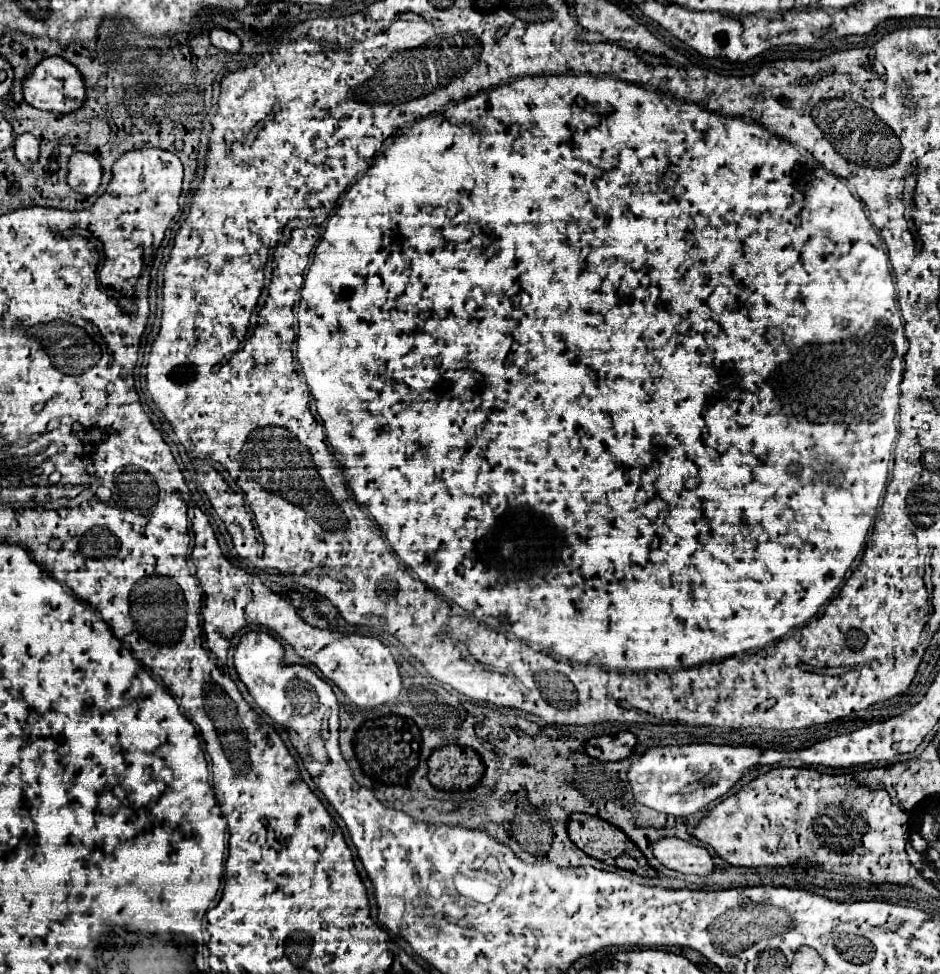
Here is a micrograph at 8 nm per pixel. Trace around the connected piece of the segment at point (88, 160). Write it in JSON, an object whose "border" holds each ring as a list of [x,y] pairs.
{"border":[[[77,152],[69,158],[69,172],[67,172],[67,184],[85,196],[95,194],[95,190],[101,184],[101,164],[95,156]]]}

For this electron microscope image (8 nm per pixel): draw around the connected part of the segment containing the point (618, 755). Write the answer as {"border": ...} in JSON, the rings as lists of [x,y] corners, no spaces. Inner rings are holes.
{"border":[[[617,732],[617,736],[593,736],[585,742],[585,752],[591,758],[617,762],[631,756],[635,742],[637,740],[631,732]]]}

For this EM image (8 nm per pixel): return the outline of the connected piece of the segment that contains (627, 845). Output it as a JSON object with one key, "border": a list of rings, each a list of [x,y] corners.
{"border":[[[571,814],[569,816],[569,822],[567,822],[567,834],[571,838],[571,842],[583,850],[587,856],[593,856],[601,862],[607,862],[607,864],[613,864],[617,868],[623,868],[623,870],[629,870],[629,872],[635,872],[639,876],[657,876],[657,872],[647,864],[647,860],[643,858],[641,850],[613,824],[597,818],[597,816],[589,816],[589,814]]]}

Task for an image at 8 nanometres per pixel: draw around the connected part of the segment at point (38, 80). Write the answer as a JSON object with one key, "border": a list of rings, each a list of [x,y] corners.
{"border":[[[51,56],[45,58],[43,62],[39,62],[39,66],[35,66],[27,78],[23,80],[23,98],[27,104],[31,104],[33,108],[39,110],[53,110],[53,112],[73,112],[77,108],[81,108],[83,100],[85,100],[85,86],[83,86],[83,78],[79,74],[79,70],[65,62],[59,56]]]}

